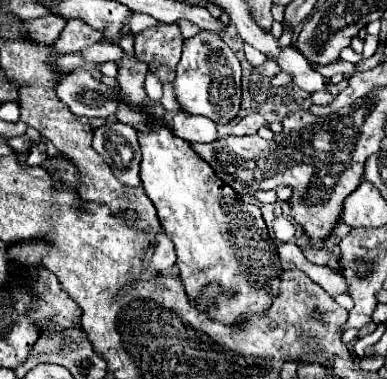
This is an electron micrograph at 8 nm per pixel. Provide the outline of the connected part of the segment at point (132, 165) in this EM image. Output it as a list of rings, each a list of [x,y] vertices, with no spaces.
[[[118,119],[108,121],[94,129],[94,149],[110,165],[116,179],[124,185],[140,185],[142,151],[138,143],[138,129]]]

